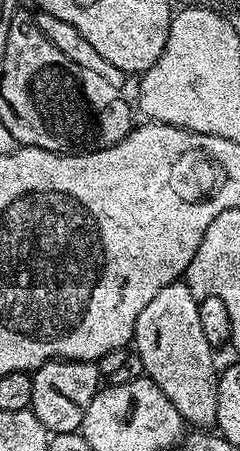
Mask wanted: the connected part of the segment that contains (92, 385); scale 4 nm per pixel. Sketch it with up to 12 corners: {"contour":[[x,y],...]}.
{"contour":[[91,360],[32,373],[30,411],[49,434],[80,432],[102,387]]}

